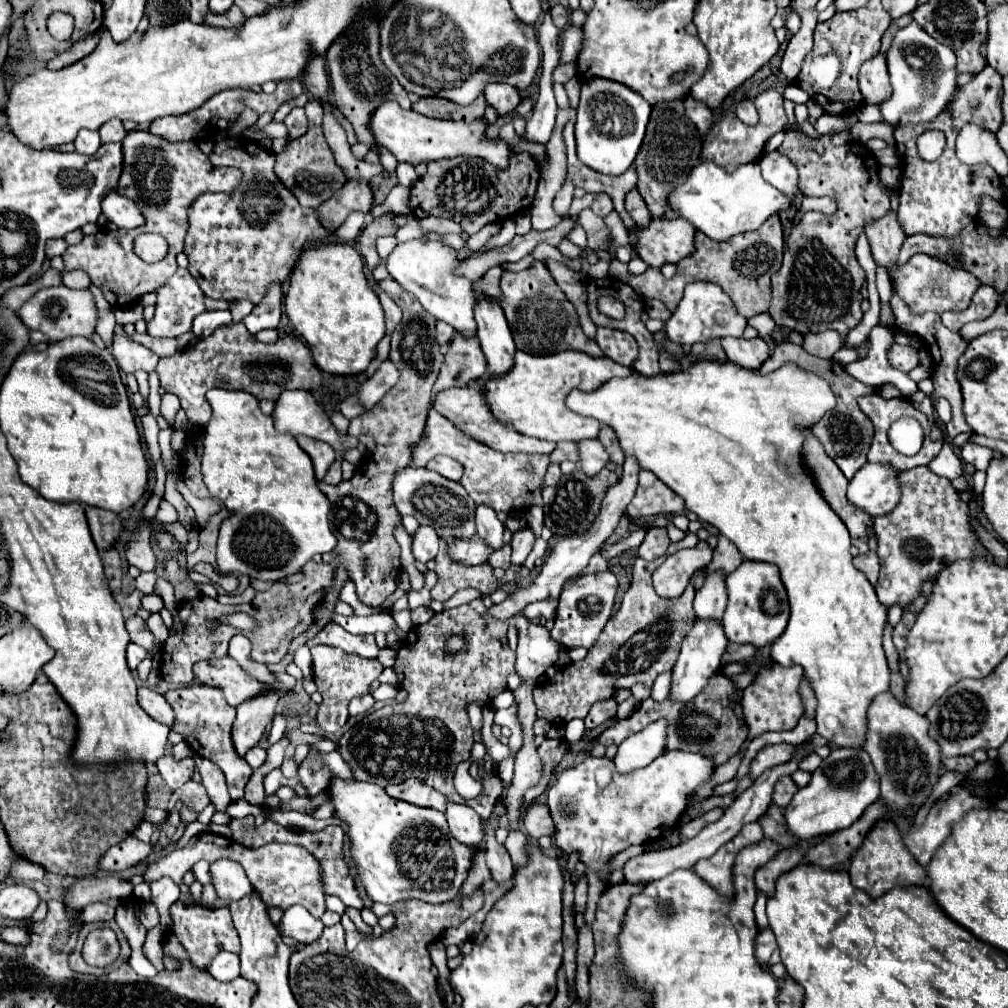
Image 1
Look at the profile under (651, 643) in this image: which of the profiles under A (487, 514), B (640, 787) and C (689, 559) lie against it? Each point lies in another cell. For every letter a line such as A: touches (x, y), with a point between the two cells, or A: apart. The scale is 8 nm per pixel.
A: apart
B: apart
C: touches (662, 596)

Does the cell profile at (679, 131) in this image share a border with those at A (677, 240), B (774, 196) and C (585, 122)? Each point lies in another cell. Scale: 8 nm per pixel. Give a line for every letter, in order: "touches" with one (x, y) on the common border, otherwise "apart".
A: touches (650, 220)
B: touches (679, 185)
C: touches (643, 135)

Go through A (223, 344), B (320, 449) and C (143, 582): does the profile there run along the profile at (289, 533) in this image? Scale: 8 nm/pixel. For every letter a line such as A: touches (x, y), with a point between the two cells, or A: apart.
A: touches (224, 387)
B: touches (308, 457)
C: apart

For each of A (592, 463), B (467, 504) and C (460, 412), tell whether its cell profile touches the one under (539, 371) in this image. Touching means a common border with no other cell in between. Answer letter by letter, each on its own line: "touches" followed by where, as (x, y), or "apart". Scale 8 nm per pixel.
A: touches (586, 439)
B: apart
C: touches (509, 424)

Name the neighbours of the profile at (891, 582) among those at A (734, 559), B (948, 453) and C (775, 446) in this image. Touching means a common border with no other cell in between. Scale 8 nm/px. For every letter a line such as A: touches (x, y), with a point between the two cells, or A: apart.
A: apart
B: touches (938, 474)
C: touches (877, 598)

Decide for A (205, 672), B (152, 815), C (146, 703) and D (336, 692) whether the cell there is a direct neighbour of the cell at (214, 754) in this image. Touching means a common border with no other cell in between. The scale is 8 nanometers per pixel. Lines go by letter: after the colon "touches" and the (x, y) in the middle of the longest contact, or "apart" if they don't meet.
A: touches (221, 692)
B: apart
C: touches (172, 709)
D: apart

